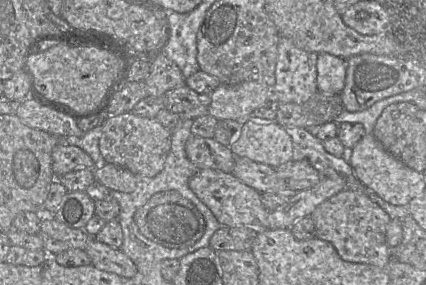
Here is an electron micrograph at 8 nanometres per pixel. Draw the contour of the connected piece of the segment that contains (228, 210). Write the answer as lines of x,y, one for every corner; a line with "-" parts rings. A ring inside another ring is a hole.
200,169
189,181
190,189
211,210
217,221
226,227
268,229
269,211
261,200
261,193
249,187
233,174
213,169

